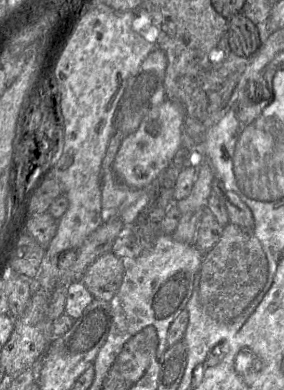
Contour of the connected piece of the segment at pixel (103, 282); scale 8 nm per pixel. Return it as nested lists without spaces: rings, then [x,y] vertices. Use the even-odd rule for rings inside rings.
[[[112,252],[99,256],[84,271],[81,281],[94,299],[110,301],[125,274],[126,262]]]

